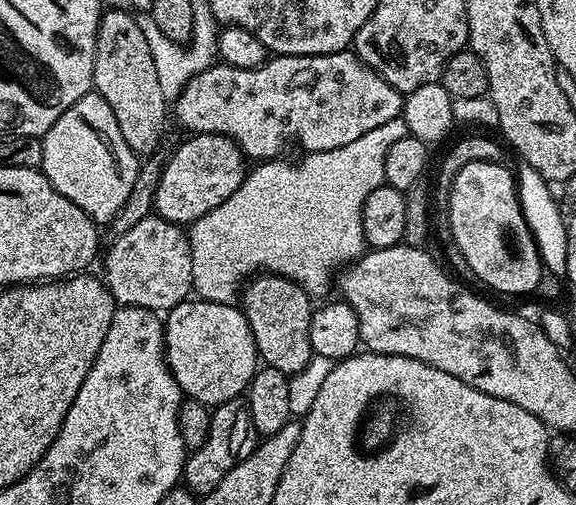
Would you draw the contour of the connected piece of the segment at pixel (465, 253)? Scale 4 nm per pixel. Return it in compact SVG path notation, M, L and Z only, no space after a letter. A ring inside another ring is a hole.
M468 162L450 187L450 232L466 264L498 292L531 292L543 274L542 255L521 212L516 176L501 162Z

